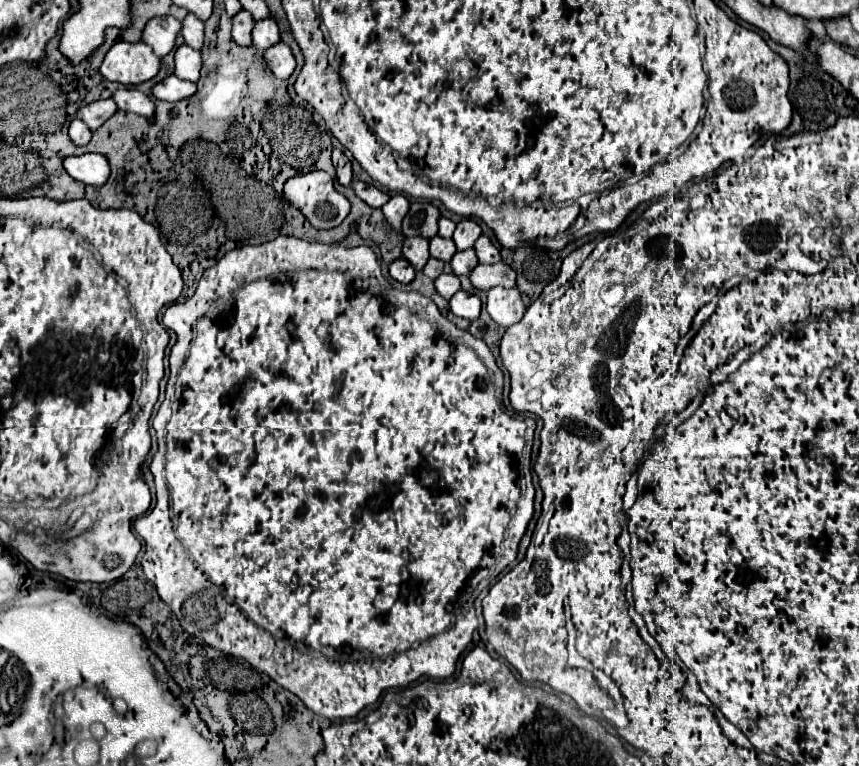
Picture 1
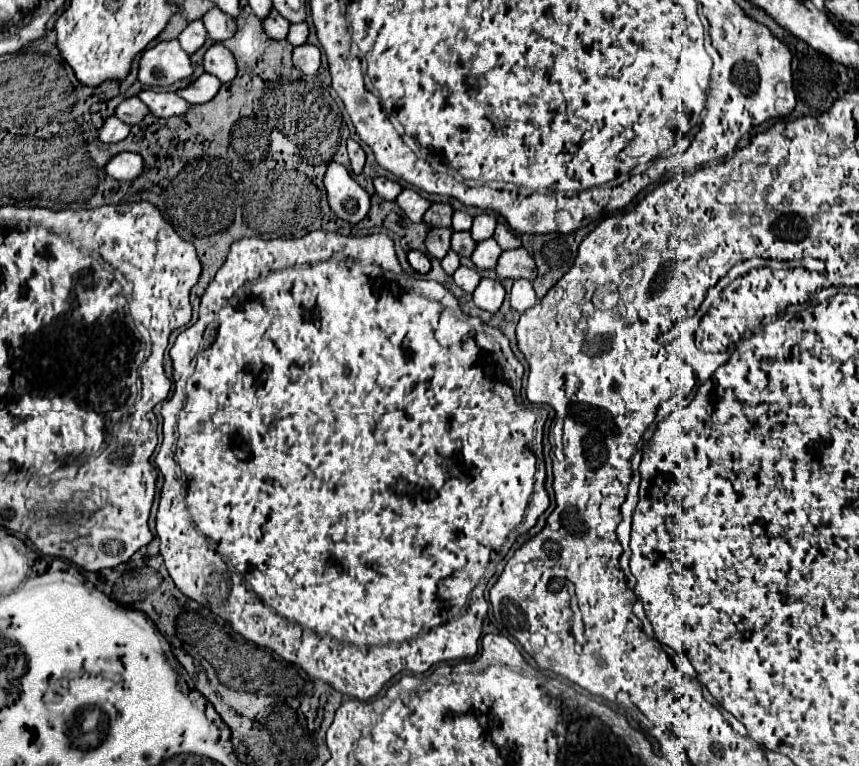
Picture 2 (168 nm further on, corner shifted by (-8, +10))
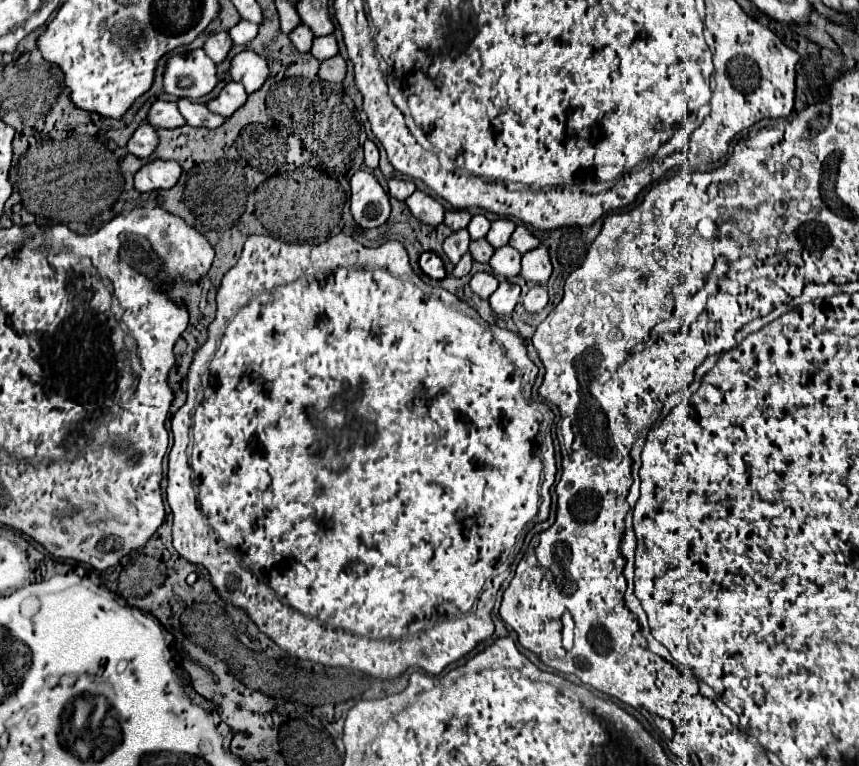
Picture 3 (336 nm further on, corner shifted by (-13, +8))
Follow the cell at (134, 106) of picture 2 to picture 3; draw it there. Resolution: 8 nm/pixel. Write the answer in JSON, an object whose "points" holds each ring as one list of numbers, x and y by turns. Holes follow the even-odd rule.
{"points":[[160,100,150,106,146,122,152,124,154,128,178,128,186,124,174,102,160,102]]}

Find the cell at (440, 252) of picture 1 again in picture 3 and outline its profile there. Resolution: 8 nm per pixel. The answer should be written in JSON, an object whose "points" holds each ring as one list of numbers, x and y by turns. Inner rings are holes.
{"points":[[480,238,480,240,470,242,470,254,476,262,488,262,490,256,494,254,494,248,484,238]]}

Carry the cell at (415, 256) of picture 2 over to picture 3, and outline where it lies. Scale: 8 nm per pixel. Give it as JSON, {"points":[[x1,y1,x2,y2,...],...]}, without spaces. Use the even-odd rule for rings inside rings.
{"points":[[424,252,420,256,420,268,422,268,424,274,428,274,430,278,436,278,436,280,442,280,446,276,444,264,442,264,442,260,434,252]]}

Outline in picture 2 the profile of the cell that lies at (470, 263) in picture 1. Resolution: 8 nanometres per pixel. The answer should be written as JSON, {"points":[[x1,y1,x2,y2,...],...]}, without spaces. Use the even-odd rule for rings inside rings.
{"points":[[489,238,489,240,477,244,471,260,473,260,473,264,475,264,479,270,485,270,485,268,495,270,497,258,501,256,501,252,503,252,503,250,497,246,497,242,495,242,493,238]]}

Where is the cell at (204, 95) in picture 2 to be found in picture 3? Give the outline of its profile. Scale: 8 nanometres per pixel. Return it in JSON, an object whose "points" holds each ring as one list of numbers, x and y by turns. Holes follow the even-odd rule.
{"points":[[228,82,224,84,222,92,218,94,218,98,210,100,206,104,206,108,210,112,216,112,220,116,230,116,234,110,238,110,244,102,246,102,246,90,242,90,242,84,238,82]]}

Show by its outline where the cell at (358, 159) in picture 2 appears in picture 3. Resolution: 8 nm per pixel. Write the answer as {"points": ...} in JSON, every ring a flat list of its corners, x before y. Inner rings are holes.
{"points":[[366,140,366,142,364,142,364,164,366,164,370,170,374,170,374,168,378,168,378,160,380,160,380,156,378,156,376,144,370,142,370,140]]}

